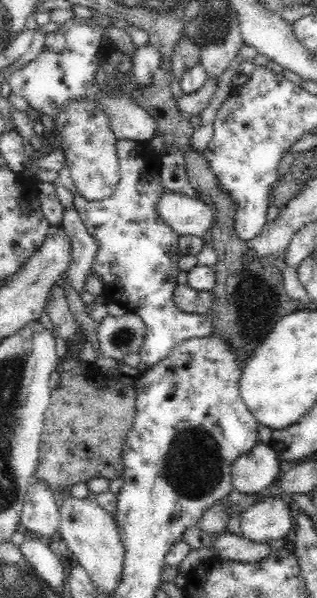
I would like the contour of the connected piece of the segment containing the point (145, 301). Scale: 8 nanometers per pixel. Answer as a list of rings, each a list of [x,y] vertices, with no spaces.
[[[120,140],[118,142],[120,181],[112,196],[101,201],[88,201],[76,192],[76,186],[67,167],[63,167],[59,171],[57,179],[57,182],[65,186],[73,194],[74,209],[81,217],[84,227],[89,234],[99,240],[99,251],[97,251],[97,255],[93,259],[93,267],[91,267],[89,273],[95,273],[102,281],[104,287],[102,295],[105,296],[107,303],[116,303],[128,312],[137,314],[144,323],[146,329],[145,339],[138,353],[141,361],[148,366],[155,365],[165,359],[179,343],[183,343],[187,339],[192,341],[203,339],[213,335],[215,331],[213,322],[209,321],[206,314],[199,315],[181,311],[175,304],[175,300],[173,300],[178,285],[177,275],[179,275],[180,271],[177,266],[177,261],[181,256],[178,248],[179,236],[169,230],[155,214],[155,205],[157,205],[159,196],[166,192],[159,184],[161,175],[159,166],[155,163],[155,153],[149,143]]]

